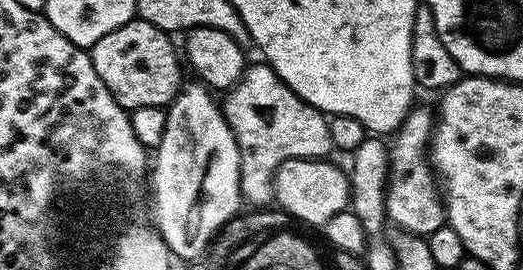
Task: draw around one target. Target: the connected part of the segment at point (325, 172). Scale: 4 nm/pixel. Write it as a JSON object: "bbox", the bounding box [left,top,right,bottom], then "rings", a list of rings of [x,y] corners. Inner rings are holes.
{"bbox":[274,158,350,228],"rings":[[[295,158],[286,160],[276,170],[274,198],[288,214],[293,214],[308,226],[322,228],[330,216],[349,209],[350,178],[332,163],[332,160],[318,158]]]}

